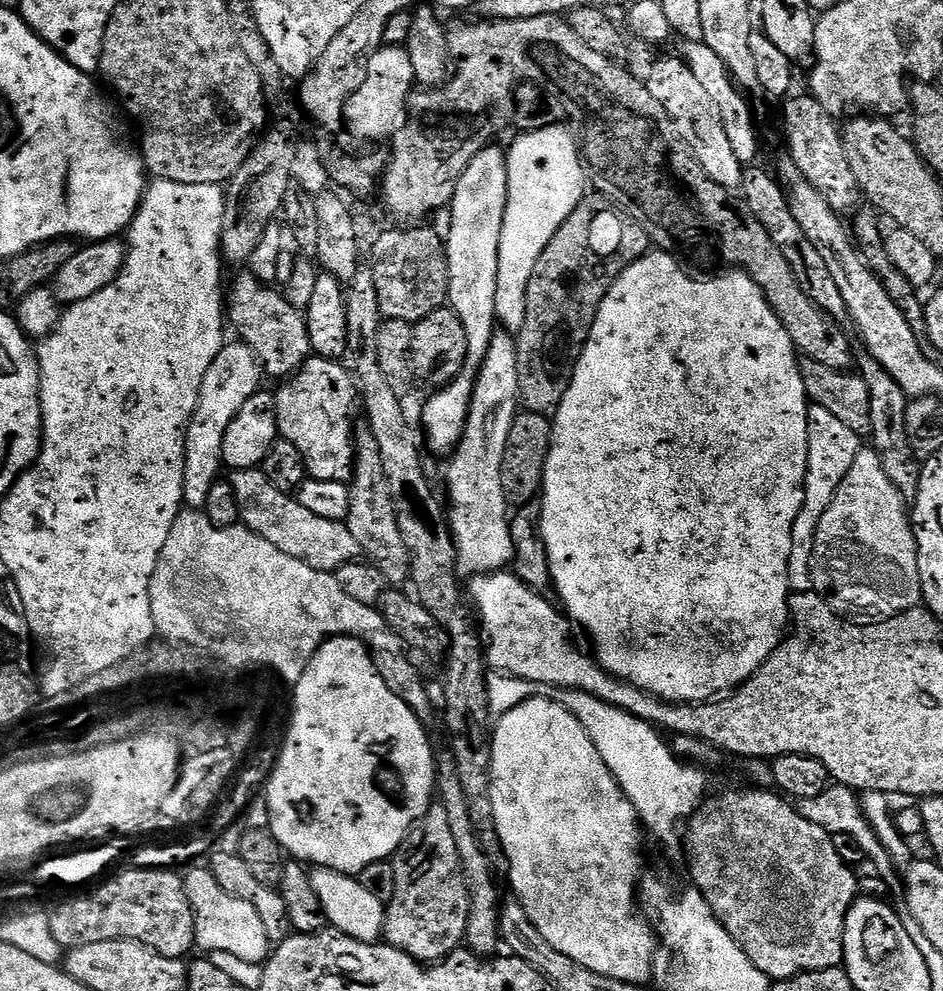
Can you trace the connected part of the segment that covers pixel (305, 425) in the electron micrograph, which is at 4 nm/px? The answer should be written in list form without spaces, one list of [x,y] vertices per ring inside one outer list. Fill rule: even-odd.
[[[313,354],[300,371],[281,384],[274,392],[279,439],[291,442],[302,454],[304,471],[311,479],[348,484],[356,462],[356,412],[358,416],[358,393],[352,375],[343,363]]]

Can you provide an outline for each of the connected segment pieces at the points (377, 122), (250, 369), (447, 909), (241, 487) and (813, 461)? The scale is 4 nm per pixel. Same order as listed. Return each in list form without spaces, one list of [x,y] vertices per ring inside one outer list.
[[[381,46],[376,49],[375,52],[372,53],[371,56],[368,57],[366,61],[366,67],[363,69],[364,81],[361,82],[359,88],[356,89],[355,92],[352,93],[351,98],[346,102],[346,106],[344,107],[344,114],[342,117],[343,123],[346,125],[348,123],[348,132],[352,136],[357,136],[360,140],[384,140],[387,141],[389,138],[395,136],[397,130],[399,128],[403,128],[406,119],[408,116],[407,110],[405,109],[410,106],[410,100],[408,104],[408,95],[412,92],[412,84],[415,85],[417,83],[416,75],[414,74],[414,66],[410,64],[410,54],[408,53],[407,47],[400,46],[400,48],[388,48],[389,46]]]
[[[242,342],[225,343],[224,349],[210,362],[210,370],[206,370],[206,378],[202,380],[202,390],[198,396],[198,406],[188,423],[188,434],[184,439],[184,504],[189,509],[200,510],[205,507],[210,495],[211,487],[221,479],[224,459],[222,458],[222,442],[226,438],[226,430],[230,430],[230,422],[238,418],[238,410],[254,398],[254,394],[261,391],[262,369],[258,358]]]
[[[439,802],[433,803],[426,814],[413,826],[395,856],[391,857],[396,875],[394,898],[387,901],[384,914],[383,939],[393,948],[410,954],[417,962],[440,962],[464,944],[468,891],[464,881],[462,862],[458,858],[458,846],[450,830],[450,817]]]
[[[241,468],[230,476],[234,498],[237,499],[239,519],[243,527],[254,534],[266,538],[270,546],[278,546],[282,554],[290,554],[290,558],[298,558],[298,562],[306,562],[319,572],[335,573],[343,564],[359,561],[362,549],[358,546],[354,534],[350,534],[347,523],[330,522],[330,518],[318,518],[318,514],[306,510],[289,493],[274,490],[260,468]]]
[[[817,404],[809,407],[808,465],[804,483],[804,501],[802,510],[798,510],[798,518],[794,518],[788,567],[788,586],[793,593],[813,591],[810,558],[814,554],[814,538],[818,534],[818,522],[822,522],[822,514],[830,510],[830,502],[834,502],[834,494],[838,494],[838,486],[842,486],[842,478],[846,478],[850,466],[854,466],[854,458],[858,458],[861,447],[862,437],[854,434],[854,430],[850,430],[850,426],[845,426],[839,418],[834,418],[830,410]]]

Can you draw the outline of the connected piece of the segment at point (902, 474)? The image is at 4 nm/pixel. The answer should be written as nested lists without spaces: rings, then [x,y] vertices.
[[[861,355],[858,360],[858,374],[866,382],[866,390],[870,390],[870,410],[872,411],[872,435],[870,447],[878,454],[882,462],[882,470],[886,470],[886,478],[894,482],[896,489],[902,494],[905,502],[915,501],[920,485],[921,461],[916,459],[910,446],[910,434],[906,434],[906,410],[910,397],[886,374],[873,356]]]

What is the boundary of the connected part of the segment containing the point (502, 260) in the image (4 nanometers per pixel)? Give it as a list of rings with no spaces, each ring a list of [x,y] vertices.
[[[549,123],[542,130],[525,132],[517,135],[515,138],[517,140],[512,145],[507,145],[506,148],[508,160],[508,201],[506,202],[506,212],[502,218],[502,238],[498,242],[498,294],[494,298],[499,327],[509,334],[519,334],[524,329],[524,323],[526,322],[526,286],[530,286],[530,274],[534,274],[534,266],[538,266],[538,258],[542,258],[542,250],[546,250],[546,246],[550,246],[550,238],[554,238],[554,234],[558,234],[562,222],[566,222],[566,218],[570,218],[570,214],[574,214],[576,207],[585,199],[584,184],[586,188],[586,176],[584,180],[584,172],[586,173],[585,165],[581,161],[579,152],[576,151],[576,144],[572,140],[572,135],[559,123]]]

